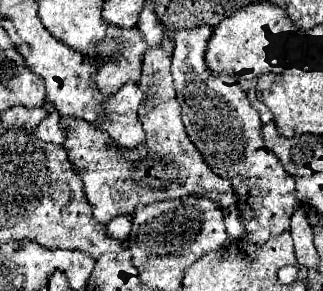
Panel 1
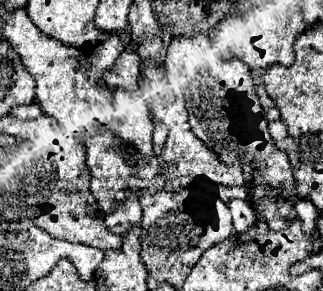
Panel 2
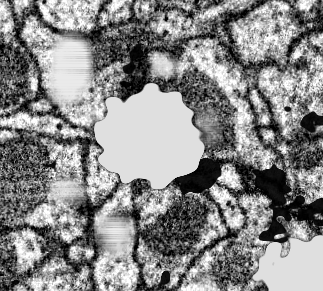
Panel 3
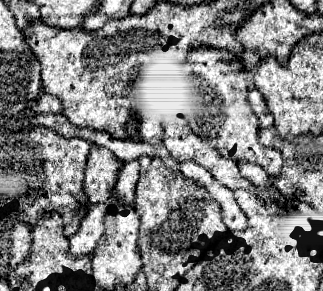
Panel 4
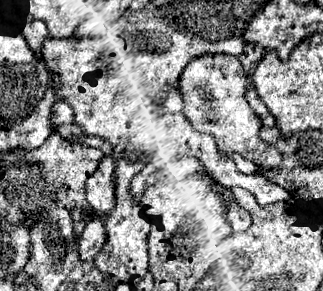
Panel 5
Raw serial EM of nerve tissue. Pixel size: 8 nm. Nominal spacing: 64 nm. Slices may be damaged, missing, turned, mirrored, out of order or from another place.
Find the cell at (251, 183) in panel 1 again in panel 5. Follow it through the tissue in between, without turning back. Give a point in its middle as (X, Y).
(214, 85)

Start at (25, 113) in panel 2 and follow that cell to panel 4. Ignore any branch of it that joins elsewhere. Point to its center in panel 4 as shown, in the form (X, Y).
(48, 104)

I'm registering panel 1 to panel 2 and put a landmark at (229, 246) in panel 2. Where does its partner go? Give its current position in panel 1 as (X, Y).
(222, 249)

